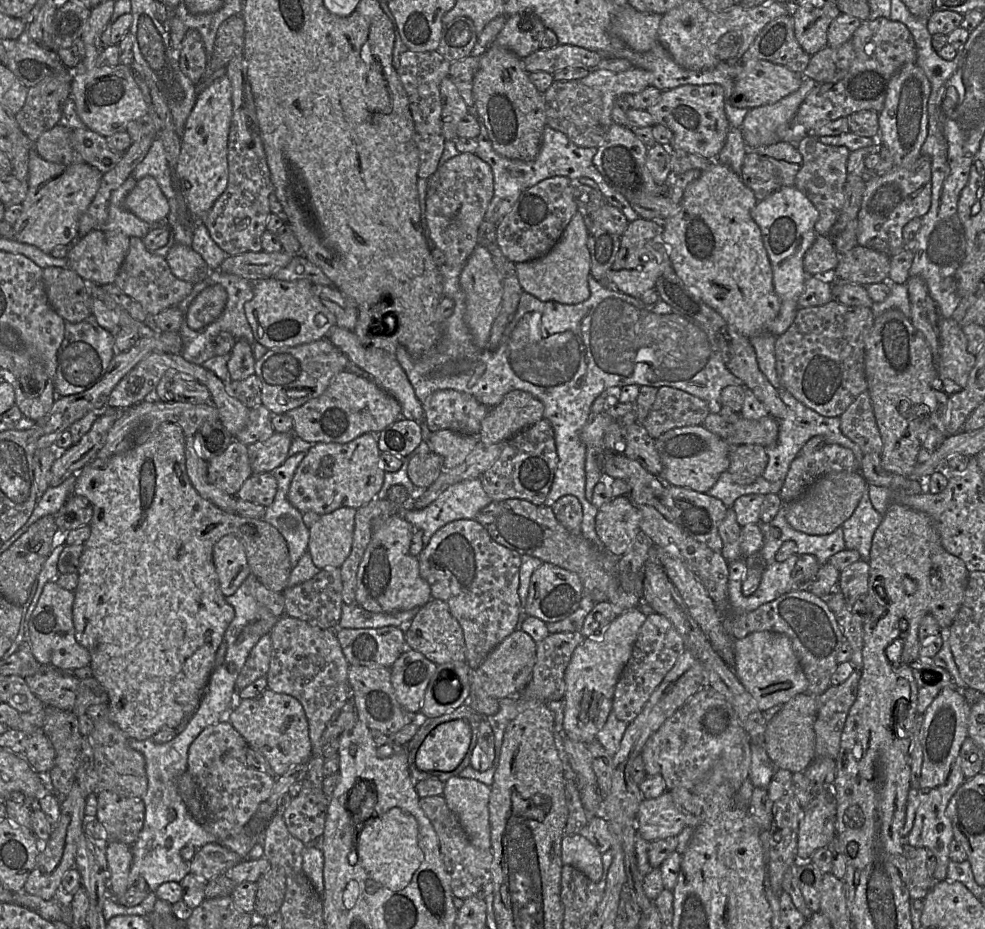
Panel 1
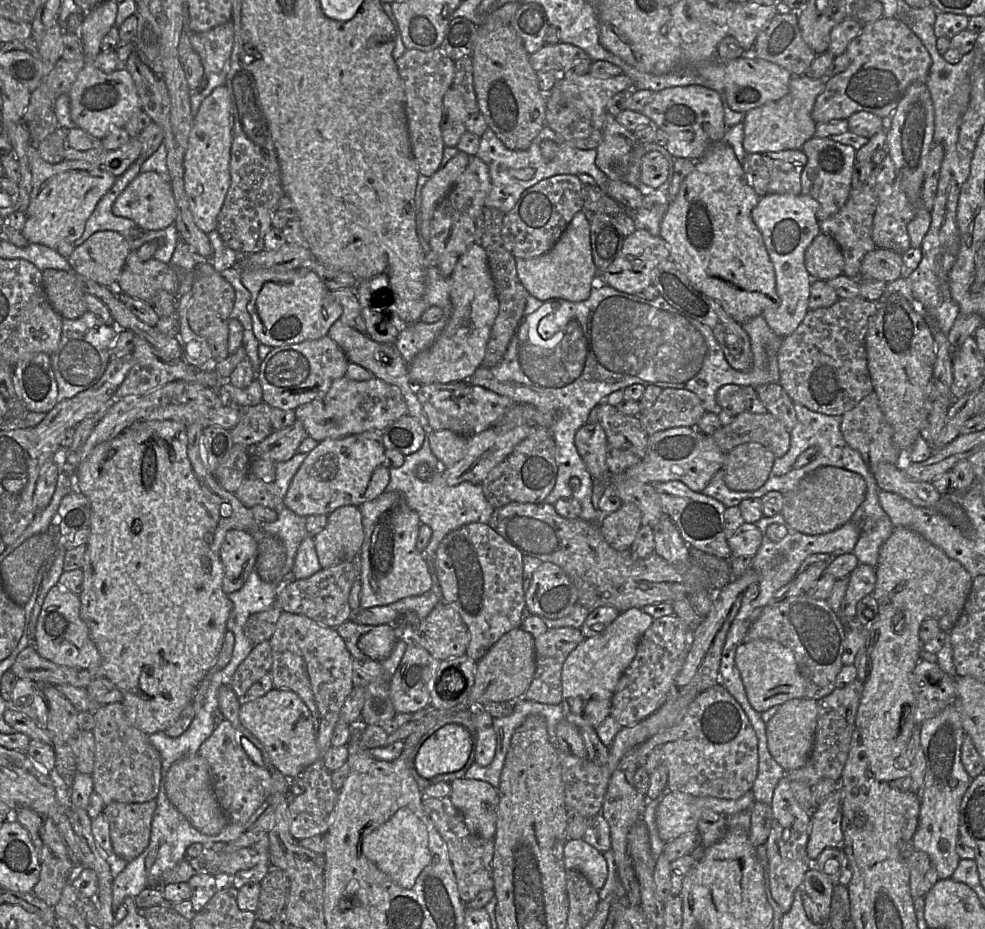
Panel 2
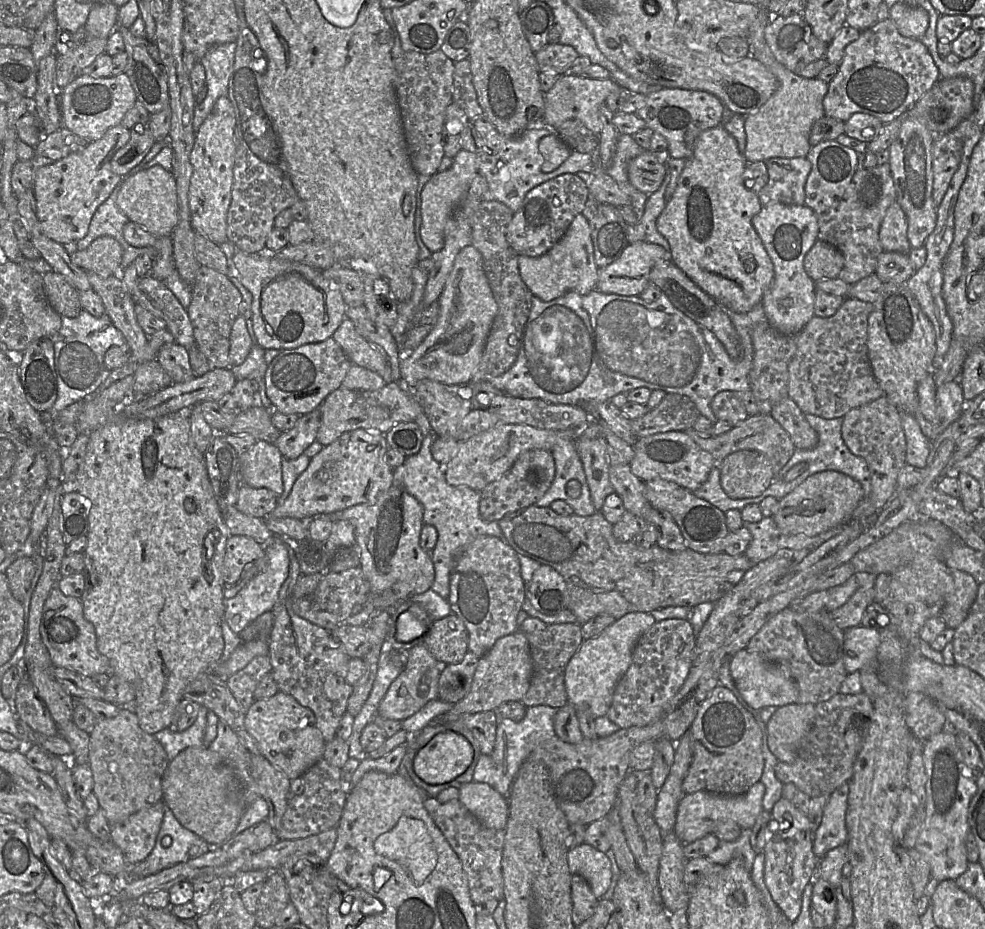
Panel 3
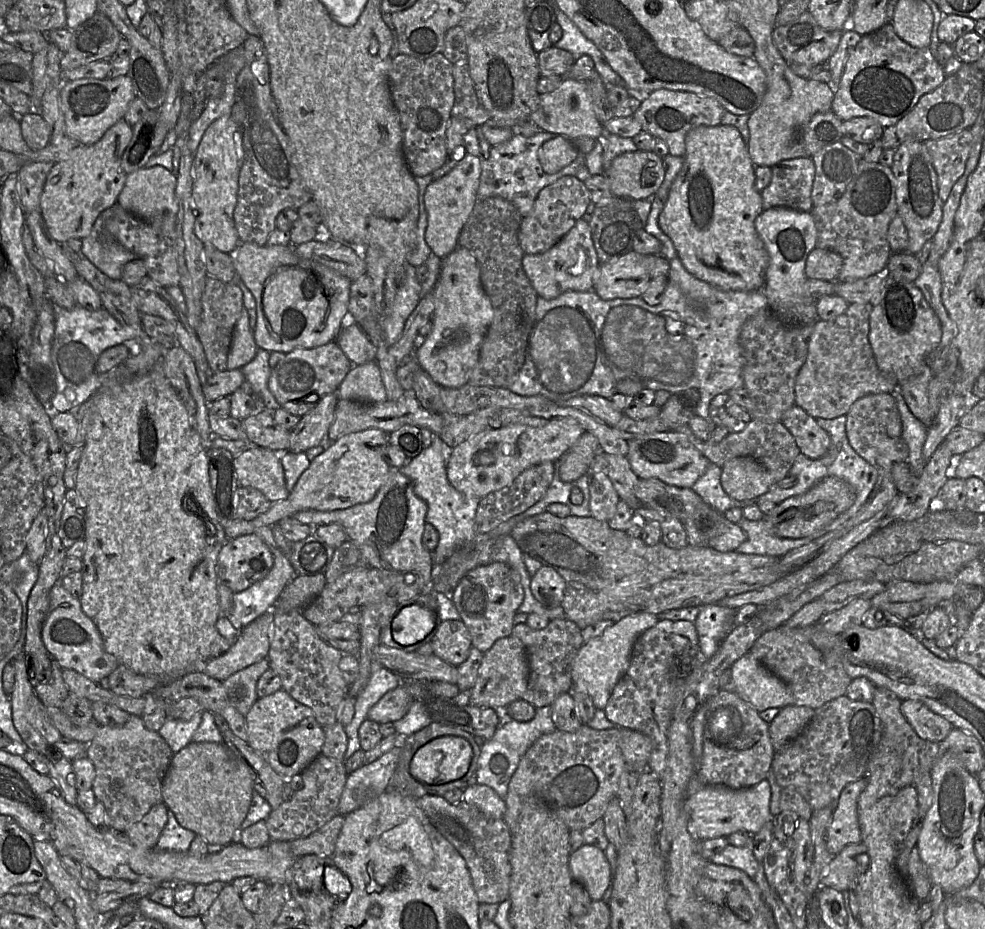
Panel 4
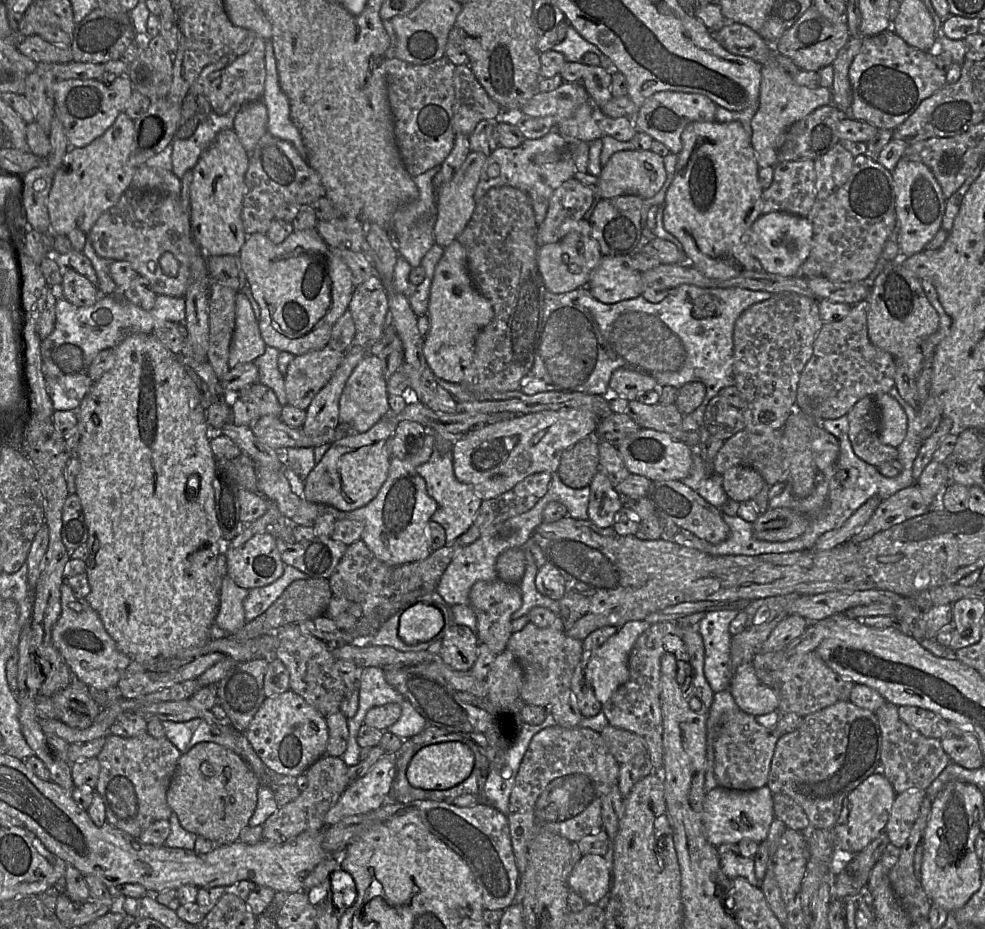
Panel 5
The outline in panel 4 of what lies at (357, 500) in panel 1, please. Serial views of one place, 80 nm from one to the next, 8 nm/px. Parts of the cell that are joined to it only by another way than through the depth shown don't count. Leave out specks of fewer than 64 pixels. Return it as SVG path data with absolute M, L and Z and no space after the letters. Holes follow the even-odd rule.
M367 429L347 434L334 442L328 443L325 450L310 462L309 467L302 473L294 488L290 491L289 496L284 500L273 503L268 511L257 516L252 522L256 527L273 526L284 518L292 517L299 511L333 511L371 501L389 477L391 467L385 461L388 434L380 429Z

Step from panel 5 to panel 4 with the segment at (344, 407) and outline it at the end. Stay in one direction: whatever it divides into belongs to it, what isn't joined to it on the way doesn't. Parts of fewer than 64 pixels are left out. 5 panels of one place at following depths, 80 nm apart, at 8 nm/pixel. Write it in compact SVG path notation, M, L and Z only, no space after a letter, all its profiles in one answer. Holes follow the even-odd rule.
M377 362L351 365L337 389L339 399L362 403L379 403L387 400L385 386Z

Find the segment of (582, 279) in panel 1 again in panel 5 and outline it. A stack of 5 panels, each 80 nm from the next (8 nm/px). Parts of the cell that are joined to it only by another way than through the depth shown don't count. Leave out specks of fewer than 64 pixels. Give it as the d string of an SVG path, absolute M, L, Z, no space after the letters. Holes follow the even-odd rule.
M582 219L559 241L540 246L536 259L546 290L561 294L586 287L602 258L599 244L591 235L589 222Z

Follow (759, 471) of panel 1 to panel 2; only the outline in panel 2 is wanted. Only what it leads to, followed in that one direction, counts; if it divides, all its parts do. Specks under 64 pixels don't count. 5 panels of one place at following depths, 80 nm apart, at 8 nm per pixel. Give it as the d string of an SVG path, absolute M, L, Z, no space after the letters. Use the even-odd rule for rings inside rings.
M745 443L725 455L724 481L732 491L754 491L769 479L775 457L758 443Z

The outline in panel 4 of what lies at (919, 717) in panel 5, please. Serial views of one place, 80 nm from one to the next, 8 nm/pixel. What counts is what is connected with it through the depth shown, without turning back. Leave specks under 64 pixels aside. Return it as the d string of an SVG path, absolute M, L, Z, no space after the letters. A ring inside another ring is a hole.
M903 700L901 711L916 734L923 740L943 742L952 730L951 723L916 700Z

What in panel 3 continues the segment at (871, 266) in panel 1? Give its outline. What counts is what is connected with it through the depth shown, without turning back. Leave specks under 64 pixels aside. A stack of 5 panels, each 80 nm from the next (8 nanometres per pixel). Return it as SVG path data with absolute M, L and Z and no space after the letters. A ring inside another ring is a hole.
M883 251L874 273L883 283L906 284L916 271L908 254Z

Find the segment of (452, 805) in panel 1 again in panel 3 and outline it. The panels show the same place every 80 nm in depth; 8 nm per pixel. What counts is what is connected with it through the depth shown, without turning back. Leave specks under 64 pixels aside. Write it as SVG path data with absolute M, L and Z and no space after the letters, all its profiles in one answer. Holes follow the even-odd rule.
M470 782L459 788L460 801L484 826L504 830L507 823L507 797L487 783Z

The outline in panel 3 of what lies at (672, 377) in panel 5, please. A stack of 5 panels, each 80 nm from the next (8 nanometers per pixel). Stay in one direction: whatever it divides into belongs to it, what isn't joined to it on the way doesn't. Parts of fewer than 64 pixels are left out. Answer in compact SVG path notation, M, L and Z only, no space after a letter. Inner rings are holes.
M593 289L586 295L580 295L576 292L568 292L549 302L544 302L540 298L533 296L529 318L525 327L523 340L518 353L517 360L513 366L504 374L490 380L490 383L502 391L504 394L521 398L521 399L539 399L551 404L567 404L579 405L582 402L597 401L604 402L618 393L628 393L629 391L639 388L647 387L651 391L655 389L663 390L666 393L680 393L687 395L695 403L701 415L709 419L713 424L717 418L711 409L711 402L714 396L723 390L742 391L750 389L749 372L752 368L754 349L752 345L752 330L758 323L766 321L762 303L759 303L754 308L746 313L737 313L724 306L722 309L728 314L734 328L736 329L743 347L743 358L740 361L733 360L725 350L723 344L717 339L715 334L696 323L685 314L676 309L669 301L668 297L661 292L659 298L652 302L645 302L640 296L622 296L617 294L605 294L598 289Z

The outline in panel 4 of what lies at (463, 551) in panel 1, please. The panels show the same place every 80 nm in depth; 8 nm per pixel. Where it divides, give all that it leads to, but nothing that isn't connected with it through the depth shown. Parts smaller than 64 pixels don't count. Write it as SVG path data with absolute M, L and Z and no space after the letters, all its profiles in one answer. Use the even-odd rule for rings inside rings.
M493 562L470 570L450 597L470 632L472 647L485 653L498 639L512 634L514 617L523 602L524 590L517 571L504 562Z

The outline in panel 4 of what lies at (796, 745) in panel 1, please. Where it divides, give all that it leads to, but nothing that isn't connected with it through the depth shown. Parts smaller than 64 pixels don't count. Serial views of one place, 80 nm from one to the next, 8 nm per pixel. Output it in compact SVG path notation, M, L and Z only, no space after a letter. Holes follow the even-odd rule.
M787 705L769 724L769 734L775 749L780 751L796 739L812 719L815 710L808 706Z

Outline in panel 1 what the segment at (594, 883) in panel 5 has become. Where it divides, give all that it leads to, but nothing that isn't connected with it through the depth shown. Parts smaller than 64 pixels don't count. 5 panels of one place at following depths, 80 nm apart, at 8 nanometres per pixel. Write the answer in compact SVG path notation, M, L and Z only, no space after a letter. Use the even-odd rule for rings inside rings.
M581 833L563 836L561 860L563 865L578 869L595 883L598 883L602 877L602 855Z

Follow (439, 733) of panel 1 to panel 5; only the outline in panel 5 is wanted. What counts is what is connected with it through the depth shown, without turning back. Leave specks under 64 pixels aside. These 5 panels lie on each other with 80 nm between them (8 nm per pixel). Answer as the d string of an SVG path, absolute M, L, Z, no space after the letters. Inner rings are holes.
M458 741L426 746L411 759L406 777L415 788L446 790L467 779L474 766L474 755Z

